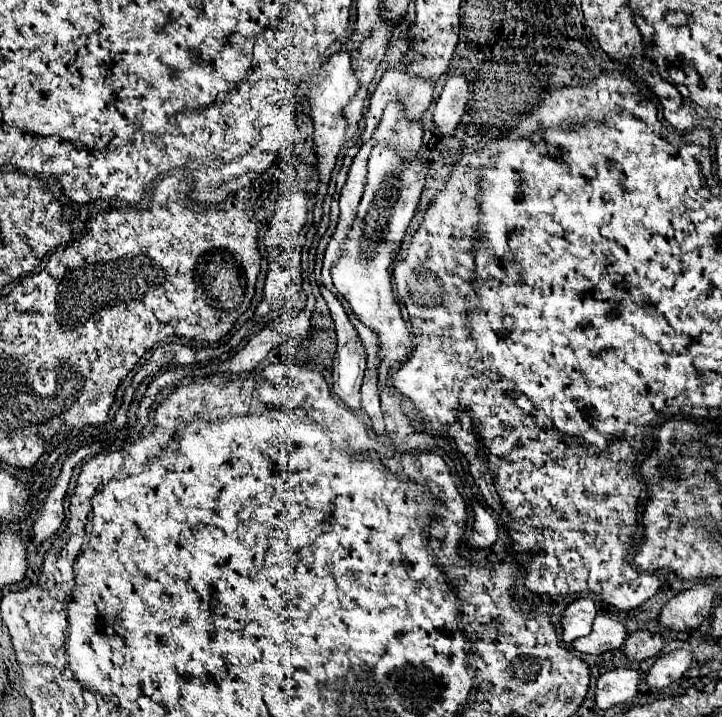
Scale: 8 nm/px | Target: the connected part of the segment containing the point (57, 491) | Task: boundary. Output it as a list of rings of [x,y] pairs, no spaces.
[[[87,443],[85,447],[73,451],[61,465],[61,473],[55,481],[55,485],[51,487],[51,491],[47,493],[47,497],[43,499],[41,507],[37,509],[37,517],[33,519],[33,533],[35,533],[35,543],[43,543],[47,537],[51,537],[59,525],[63,523],[65,519],[65,513],[63,513],[63,501],[65,501],[65,495],[67,495],[67,489],[69,489],[69,481],[71,481],[71,473],[73,473],[73,467],[93,455],[101,453],[101,443]]]

